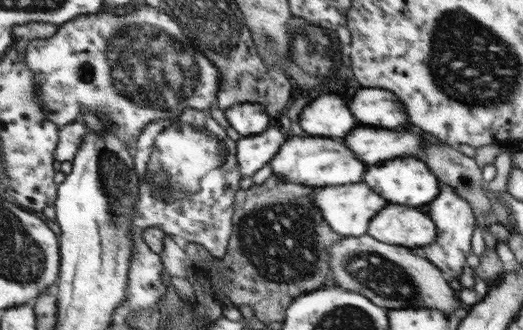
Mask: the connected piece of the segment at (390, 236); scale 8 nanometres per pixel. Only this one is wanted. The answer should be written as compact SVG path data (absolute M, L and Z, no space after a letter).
M387 204L385 210L377 212L368 235L377 236L375 239L385 244L412 250L431 244L438 234L435 222L419 208Z

